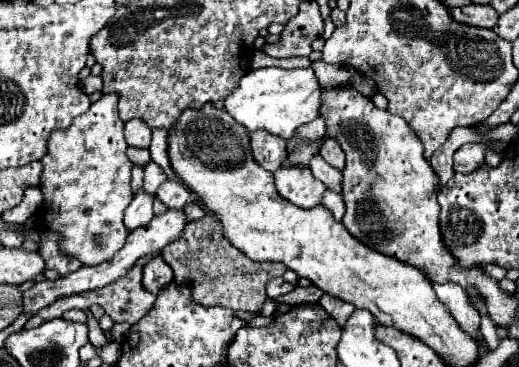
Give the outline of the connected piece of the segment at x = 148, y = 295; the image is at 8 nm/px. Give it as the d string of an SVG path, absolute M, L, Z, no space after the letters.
M146 256L140 258L140 260L128 270L128 274L126 274L124 278L118 278L118 282L112 282L110 286L104 286L102 290L88 290L86 294L72 294L72 296L58 298L54 304L46 306L46 310L40 310L38 314L34 314L34 316L26 322L24 330L36 328L36 326L40 326L42 322L48 322L48 320L52 320L52 318L58 318L58 316L62 316L62 314L64 314L66 310L70 310L70 308L84 310L84 308L90 308L92 304L100 304L100 306L106 310L106 314L110 314L110 316L114 318L114 322L128 322L128 324L138 322L138 320L142 318L142 314L146 314L146 310L150 310L150 306L154 304L154 298L156 298L152 292L148 292L148 290L142 286L142 266L146 264L146 260L148 260Z

